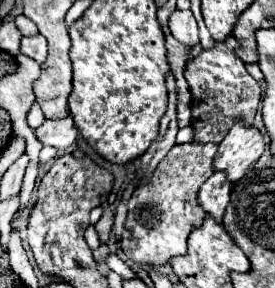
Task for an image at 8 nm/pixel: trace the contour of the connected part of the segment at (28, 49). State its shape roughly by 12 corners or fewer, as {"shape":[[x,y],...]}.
{"shape":[[41,35],[23,37],[21,53],[37,61],[47,59],[47,43]]}

